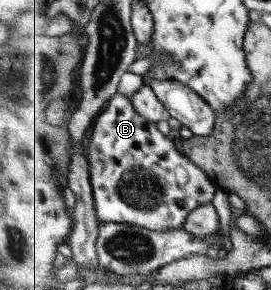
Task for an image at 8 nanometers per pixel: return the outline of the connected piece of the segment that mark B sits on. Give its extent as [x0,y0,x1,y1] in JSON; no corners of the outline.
[88,93,219,231]

